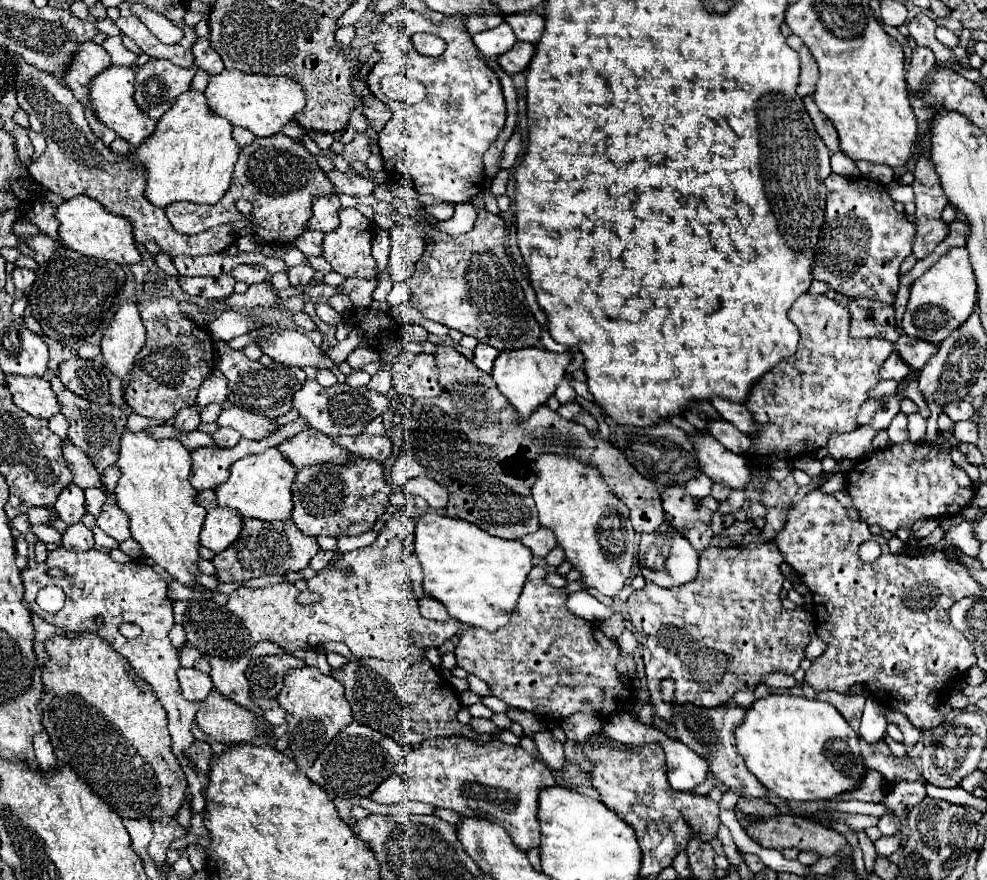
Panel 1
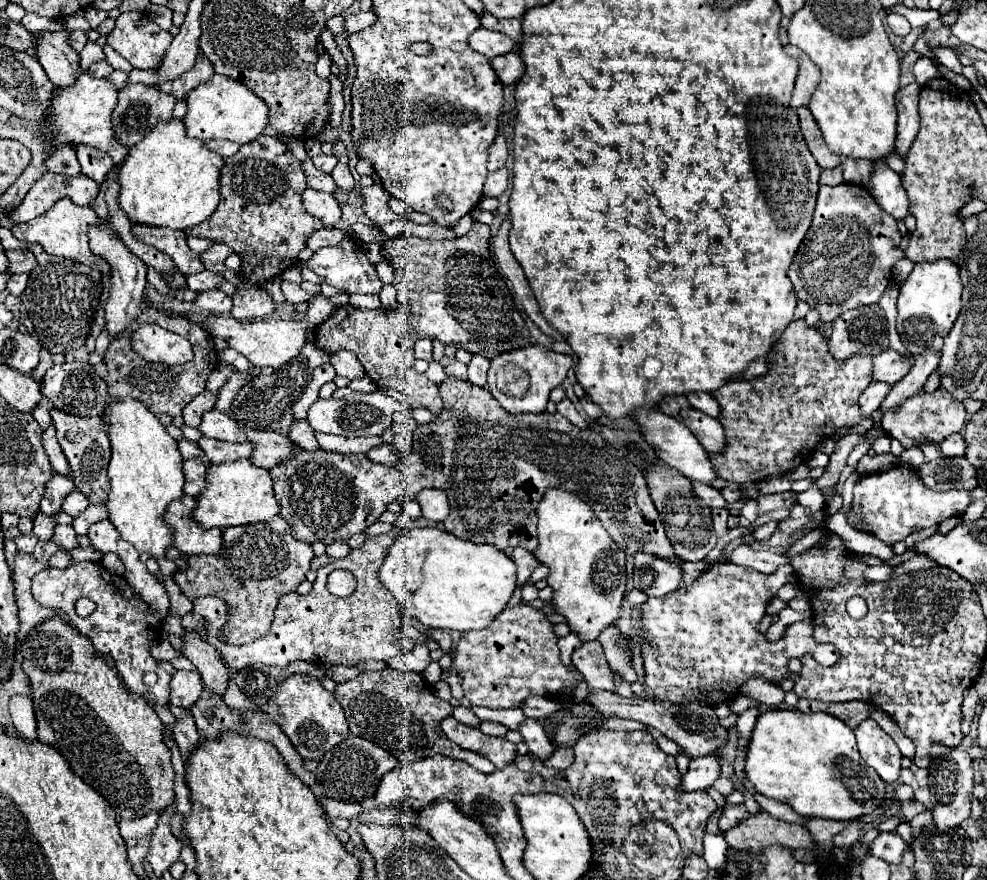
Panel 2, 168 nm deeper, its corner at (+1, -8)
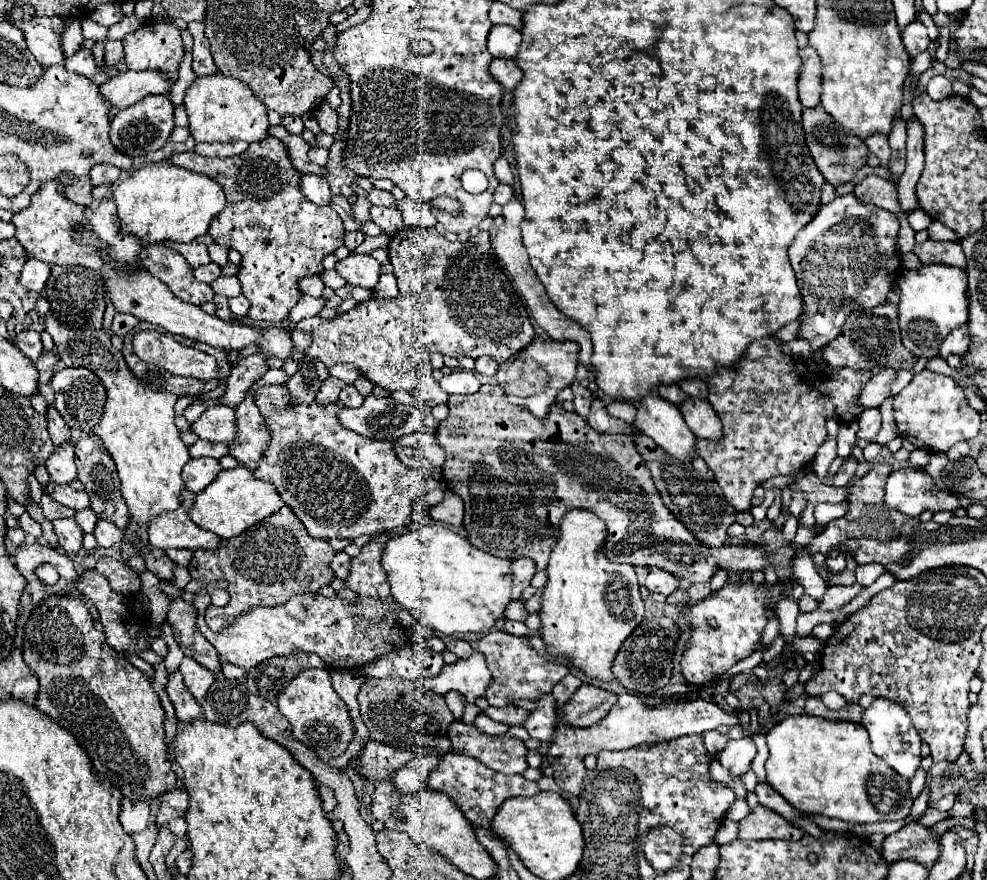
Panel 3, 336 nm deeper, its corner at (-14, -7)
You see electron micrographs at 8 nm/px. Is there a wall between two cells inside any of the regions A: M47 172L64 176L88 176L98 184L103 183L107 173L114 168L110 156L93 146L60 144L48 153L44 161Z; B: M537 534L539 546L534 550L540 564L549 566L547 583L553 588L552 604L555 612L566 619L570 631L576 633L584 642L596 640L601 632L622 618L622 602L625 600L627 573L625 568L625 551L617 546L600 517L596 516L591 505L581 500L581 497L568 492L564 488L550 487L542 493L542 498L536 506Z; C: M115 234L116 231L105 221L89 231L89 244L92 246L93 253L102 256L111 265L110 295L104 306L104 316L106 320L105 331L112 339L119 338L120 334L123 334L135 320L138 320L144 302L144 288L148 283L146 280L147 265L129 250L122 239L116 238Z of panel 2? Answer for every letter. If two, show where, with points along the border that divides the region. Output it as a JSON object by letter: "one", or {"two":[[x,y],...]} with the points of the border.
{"A":{"two":[[76,147],[80,170],[84,174]]},"B":"one","C":"one"}

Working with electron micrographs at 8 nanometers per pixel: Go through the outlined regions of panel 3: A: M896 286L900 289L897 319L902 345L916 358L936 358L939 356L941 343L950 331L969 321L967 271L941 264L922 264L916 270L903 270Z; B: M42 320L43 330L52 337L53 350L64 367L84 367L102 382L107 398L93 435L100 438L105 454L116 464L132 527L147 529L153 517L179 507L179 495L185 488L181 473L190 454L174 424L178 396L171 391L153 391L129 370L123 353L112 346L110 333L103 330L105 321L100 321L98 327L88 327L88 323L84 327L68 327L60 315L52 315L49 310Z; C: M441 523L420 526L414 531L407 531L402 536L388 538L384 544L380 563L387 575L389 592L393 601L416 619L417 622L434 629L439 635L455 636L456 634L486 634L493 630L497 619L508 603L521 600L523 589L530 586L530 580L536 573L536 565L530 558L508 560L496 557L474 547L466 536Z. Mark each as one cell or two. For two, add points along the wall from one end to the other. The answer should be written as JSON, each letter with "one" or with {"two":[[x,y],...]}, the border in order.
{"A":"one","B":"one","C":{"two":[[512,561],[510,566],[511,601]]}}

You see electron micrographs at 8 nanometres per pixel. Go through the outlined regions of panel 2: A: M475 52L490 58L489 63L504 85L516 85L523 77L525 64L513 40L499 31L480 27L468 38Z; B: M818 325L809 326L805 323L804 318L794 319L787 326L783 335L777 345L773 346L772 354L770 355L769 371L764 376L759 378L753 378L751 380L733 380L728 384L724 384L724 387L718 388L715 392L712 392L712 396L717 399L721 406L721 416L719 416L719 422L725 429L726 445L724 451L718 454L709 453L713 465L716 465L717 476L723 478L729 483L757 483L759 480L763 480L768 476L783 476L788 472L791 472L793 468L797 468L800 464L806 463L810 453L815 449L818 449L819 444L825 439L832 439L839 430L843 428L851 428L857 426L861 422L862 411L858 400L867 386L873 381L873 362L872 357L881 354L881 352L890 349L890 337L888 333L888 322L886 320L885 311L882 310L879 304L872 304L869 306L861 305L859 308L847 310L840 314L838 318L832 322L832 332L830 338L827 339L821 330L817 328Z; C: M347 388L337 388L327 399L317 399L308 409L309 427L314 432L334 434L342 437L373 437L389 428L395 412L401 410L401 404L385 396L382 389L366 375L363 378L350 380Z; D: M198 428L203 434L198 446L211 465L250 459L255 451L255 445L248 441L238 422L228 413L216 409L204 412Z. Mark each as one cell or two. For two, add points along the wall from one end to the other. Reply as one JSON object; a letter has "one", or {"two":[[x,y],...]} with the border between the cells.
{"A":{"two":[[517,49],[503,53],[490,59]]},"B":{"two":[[829,339],[827,343],[828,350],[839,359],[845,359],[858,353],[871,357]]},"C":{"two":[[348,387],[353,390],[368,392],[378,389]]},"D":{"two":[[203,435],[229,442],[247,441]]}}

